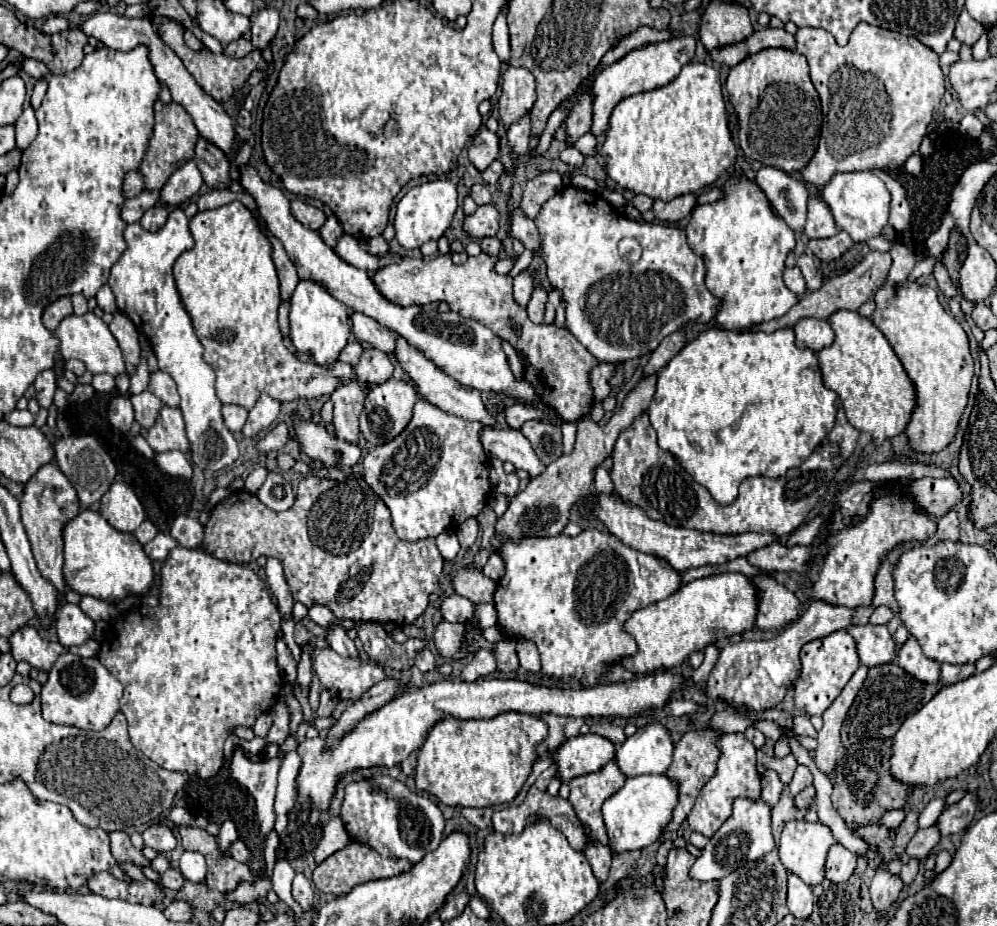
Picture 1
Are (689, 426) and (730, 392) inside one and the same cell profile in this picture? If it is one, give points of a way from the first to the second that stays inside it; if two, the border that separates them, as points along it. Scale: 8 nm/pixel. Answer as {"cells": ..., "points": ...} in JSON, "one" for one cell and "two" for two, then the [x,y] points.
{"cells":"one","points":[[703,424]]}

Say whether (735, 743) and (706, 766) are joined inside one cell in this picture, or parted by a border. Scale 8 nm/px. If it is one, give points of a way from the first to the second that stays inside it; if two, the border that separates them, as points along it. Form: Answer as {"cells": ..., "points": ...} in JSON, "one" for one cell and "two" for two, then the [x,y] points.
{"cells":"two","points":[[687,820],[700,790],[710,779],[710,776],[716,773],[718,758],[720,757],[720,751],[716,742],[721,733]]}

